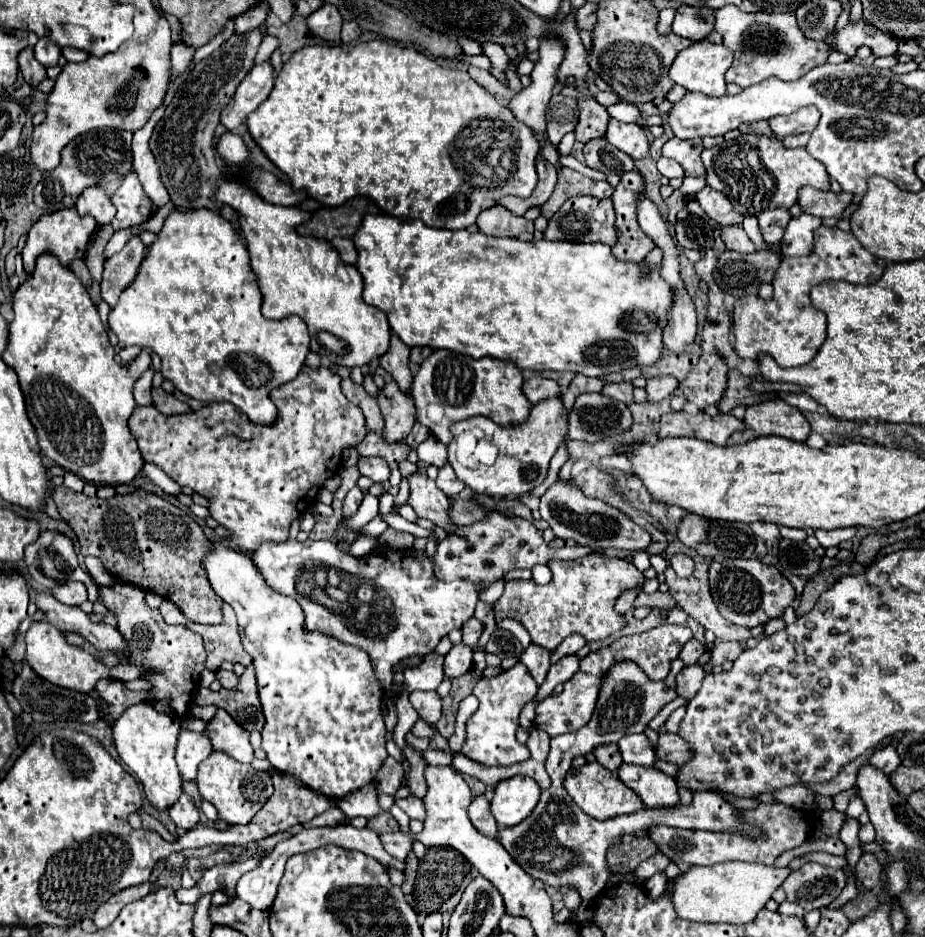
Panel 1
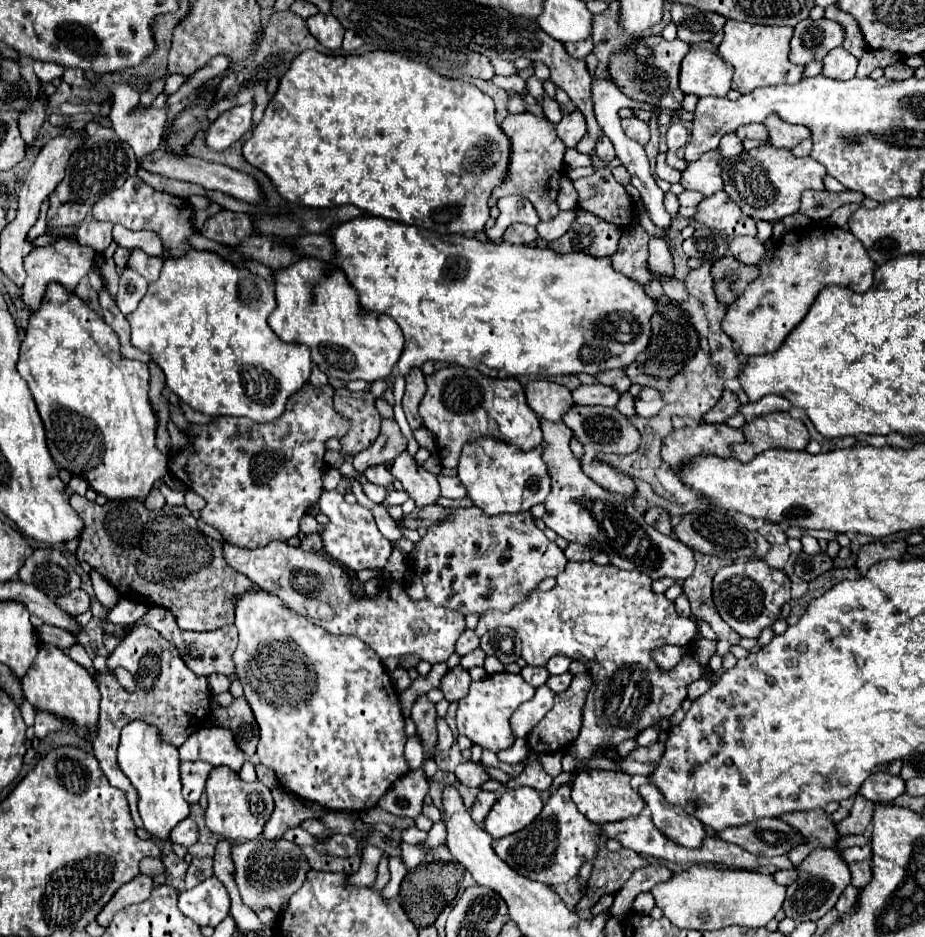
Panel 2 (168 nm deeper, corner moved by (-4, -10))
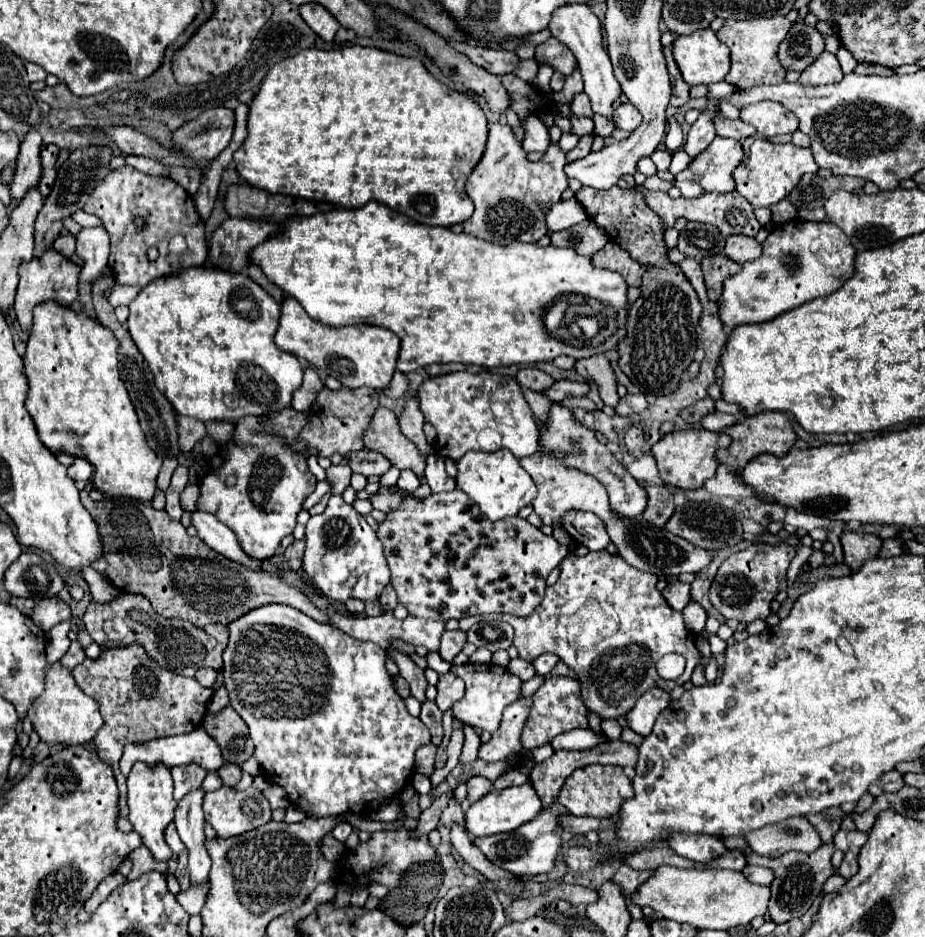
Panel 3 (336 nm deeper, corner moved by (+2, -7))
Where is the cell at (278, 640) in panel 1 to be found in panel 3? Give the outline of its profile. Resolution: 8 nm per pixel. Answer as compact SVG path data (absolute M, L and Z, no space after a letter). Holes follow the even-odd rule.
M270 603L266 607L258 607L254 611L248 611L246 615L238 617L228 625L230 629L230 641L224 651L224 685L230 693L230 705L234 711L246 721L250 729L250 737L256 745L254 757L262 765L264 777L270 783L282 785L294 805L304 809L310 817L328 817L328 815L340 815L340 813L358 813L358 815L368 815L376 811L386 799L398 795L410 781L414 773L414 753L418 747L430 743L430 731L424 727L424 723L416 717L412 717L406 707L402 697L396 693L394 683L390 673L384 667L384 649L380 649L374 643L362 643L346 635L344 631L328 625L328 623L318 623L310 619L308 615L302 615L294 607L286 605L276 605Z

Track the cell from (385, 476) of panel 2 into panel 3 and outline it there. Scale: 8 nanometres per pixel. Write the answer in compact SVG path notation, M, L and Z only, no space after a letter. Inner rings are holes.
M362 449L356 453L350 453L350 467L354 473L362 473L370 477L370 475L384 475L390 469L390 463L382 459L382 455Z

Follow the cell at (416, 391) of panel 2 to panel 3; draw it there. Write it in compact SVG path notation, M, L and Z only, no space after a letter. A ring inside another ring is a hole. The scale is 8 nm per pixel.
M412 397L404 405L404 411L400 415L400 427L402 427L402 433L420 449L420 453L428 455L430 445L426 443L426 437L422 433L422 425L424 425L424 415L420 411L418 397Z

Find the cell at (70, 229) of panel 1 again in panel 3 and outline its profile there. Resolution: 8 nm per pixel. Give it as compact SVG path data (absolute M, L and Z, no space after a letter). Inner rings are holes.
M48 249L42 257L36 257L36 259L30 259L26 263L22 263L20 283L18 283L18 291L16 291L16 303L14 303L14 311L16 311L20 327L24 331L30 331L34 305L38 305L46 299L54 299L60 305L70 305L78 295L78 287L76 287L78 275L80 275L80 267L54 249Z

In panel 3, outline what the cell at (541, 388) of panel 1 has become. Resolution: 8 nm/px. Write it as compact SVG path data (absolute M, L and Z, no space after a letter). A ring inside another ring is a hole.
M520 367L520 371L516 373L516 381L520 383L520 387L532 389L536 393L544 393L554 385L554 379L536 367Z

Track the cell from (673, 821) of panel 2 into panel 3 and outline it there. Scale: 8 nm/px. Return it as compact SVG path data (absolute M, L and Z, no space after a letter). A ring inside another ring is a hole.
M670 835L668 847L696 863L706 863L726 851L724 843L712 835Z

